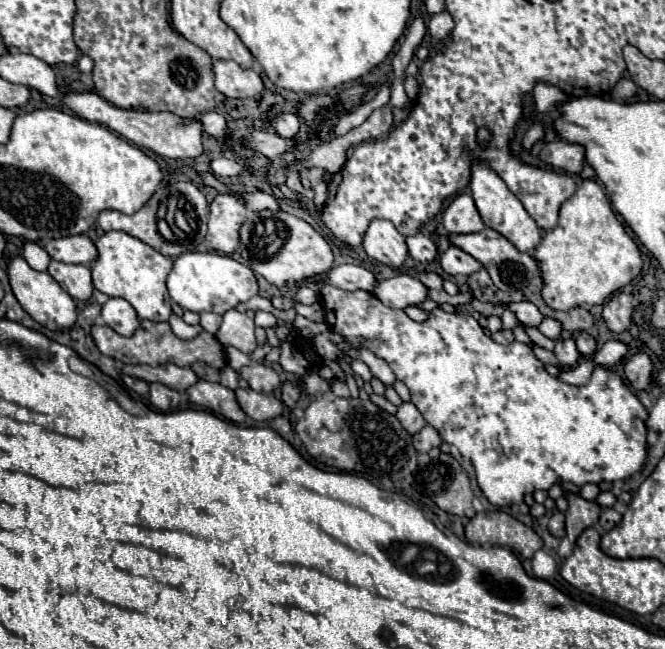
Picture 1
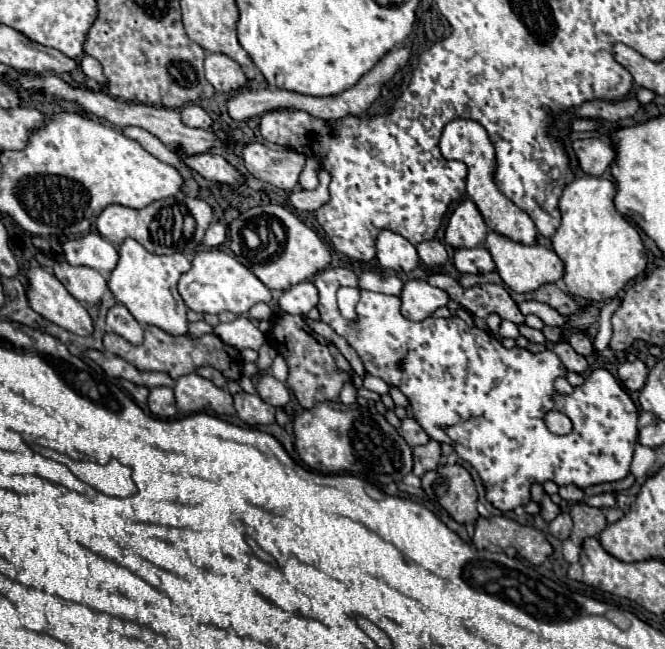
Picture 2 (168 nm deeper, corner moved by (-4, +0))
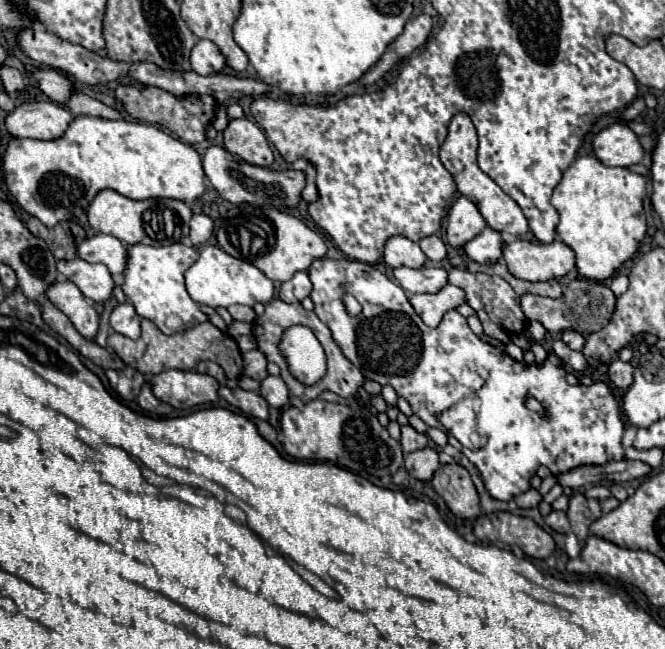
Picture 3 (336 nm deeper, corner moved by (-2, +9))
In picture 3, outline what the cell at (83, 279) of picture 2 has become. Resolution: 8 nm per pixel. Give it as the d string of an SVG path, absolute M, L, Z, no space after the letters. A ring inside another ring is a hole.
M75 258L75 260L59 260L57 270L67 280L71 280L83 292L85 298L93 302L105 302L111 298L115 284L105 264L91 264L85 262L83 258Z

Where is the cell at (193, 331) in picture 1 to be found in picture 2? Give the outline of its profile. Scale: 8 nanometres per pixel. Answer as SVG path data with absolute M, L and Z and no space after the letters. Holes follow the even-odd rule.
M205 321L189 323L189 337L193 337L193 339L197 339L197 337L201 337L201 335L205 335L205 333L211 333L211 331L213 331L213 327L207 325Z

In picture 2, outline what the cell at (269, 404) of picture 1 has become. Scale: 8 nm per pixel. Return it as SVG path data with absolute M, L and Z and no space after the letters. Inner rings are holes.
M239 391L235 395L235 409L241 421L247 425L271 425L275 423L275 407L265 403L257 393Z

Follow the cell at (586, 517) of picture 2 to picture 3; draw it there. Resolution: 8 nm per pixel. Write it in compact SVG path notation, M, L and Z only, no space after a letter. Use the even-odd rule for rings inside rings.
M573 494L569 500L569 510L567 510L567 518L571 522L571 530L579 540L579 546L585 544L587 538L587 530L589 524L593 520L597 520L601 516L601 508L599 502L593 498L585 498L583 494Z

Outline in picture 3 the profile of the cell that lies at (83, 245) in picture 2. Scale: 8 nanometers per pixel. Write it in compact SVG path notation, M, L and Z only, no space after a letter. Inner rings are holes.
M97 234L79 244L79 258L87 262L101 262L109 268L115 285L124 283L127 270L127 246L109 234Z

